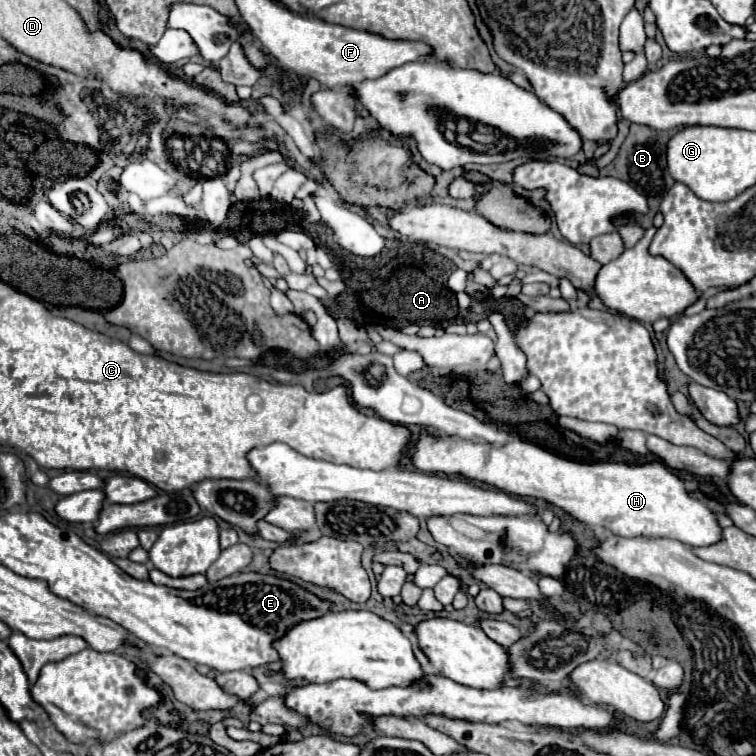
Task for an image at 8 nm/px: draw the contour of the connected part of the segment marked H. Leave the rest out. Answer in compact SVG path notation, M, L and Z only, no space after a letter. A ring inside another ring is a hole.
M421 434L421 438L409 448L409 456L413 458L413 464L423 472L441 472L441 474L463 474L469 480L491 484L503 492L515 494L515 496L531 496L551 502L557 508L563 508L569 516L585 522L591 528L605 528L613 532L615 536L623 538L671 538L679 540L687 546L699 548L699 546L713 546L715 542L721 542L723 528L719 526L717 514L705 504L705 500L695 498L689 494L685 482L673 474L663 462L649 462L641 466L629 466L629 464L617 464L617 462L597 462L597 464L581 464L575 460L559 458L531 442L523 442L519 438L513 438L503 448L493 448L489 444L475 444L461 438L433 438L431 434Z

